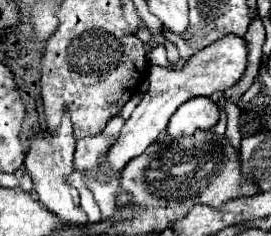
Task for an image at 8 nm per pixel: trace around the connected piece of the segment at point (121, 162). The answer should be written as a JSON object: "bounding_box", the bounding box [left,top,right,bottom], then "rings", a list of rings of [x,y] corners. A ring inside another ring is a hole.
{"bounding_box":[83,34,247,184],"rings":[[[235,34],[223,36],[223,38],[215,40],[213,44],[205,46],[203,52],[193,54],[183,70],[169,70],[169,68],[161,68],[161,66],[151,66],[149,68],[149,90],[147,90],[143,102],[135,108],[131,118],[125,122],[119,140],[115,142],[115,146],[107,154],[105,166],[85,170],[83,182],[87,184],[89,180],[101,180],[105,184],[113,176],[121,174],[121,170],[127,166],[129,160],[133,160],[135,156],[141,156],[147,150],[147,146],[151,146],[157,140],[157,136],[167,128],[171,114],[183,102],[187,102],[195,96],[211,96],[213,92],[231,88],[245,72],[245,66],[247,66],[247,44],[243,38],[239,38]]]}

